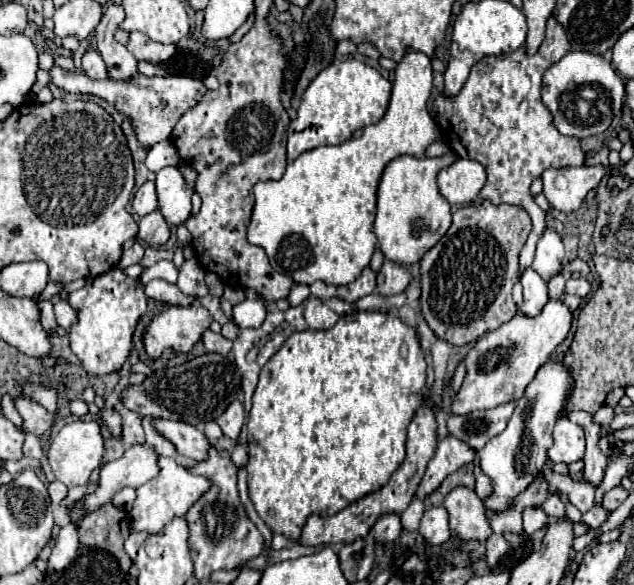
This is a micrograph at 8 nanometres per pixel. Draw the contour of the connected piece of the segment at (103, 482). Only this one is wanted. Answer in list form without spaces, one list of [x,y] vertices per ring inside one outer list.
[[[147,443],[131,445],[121,459],[103,465],[97,491],[93,495],[81,497],[81,501],[85,503],[87,513],[93,513],[105,503],[109,503],[115,491],[123,487],[137,489],[149,479],[157,477],[157,473],[159,473],[159,453]]]

